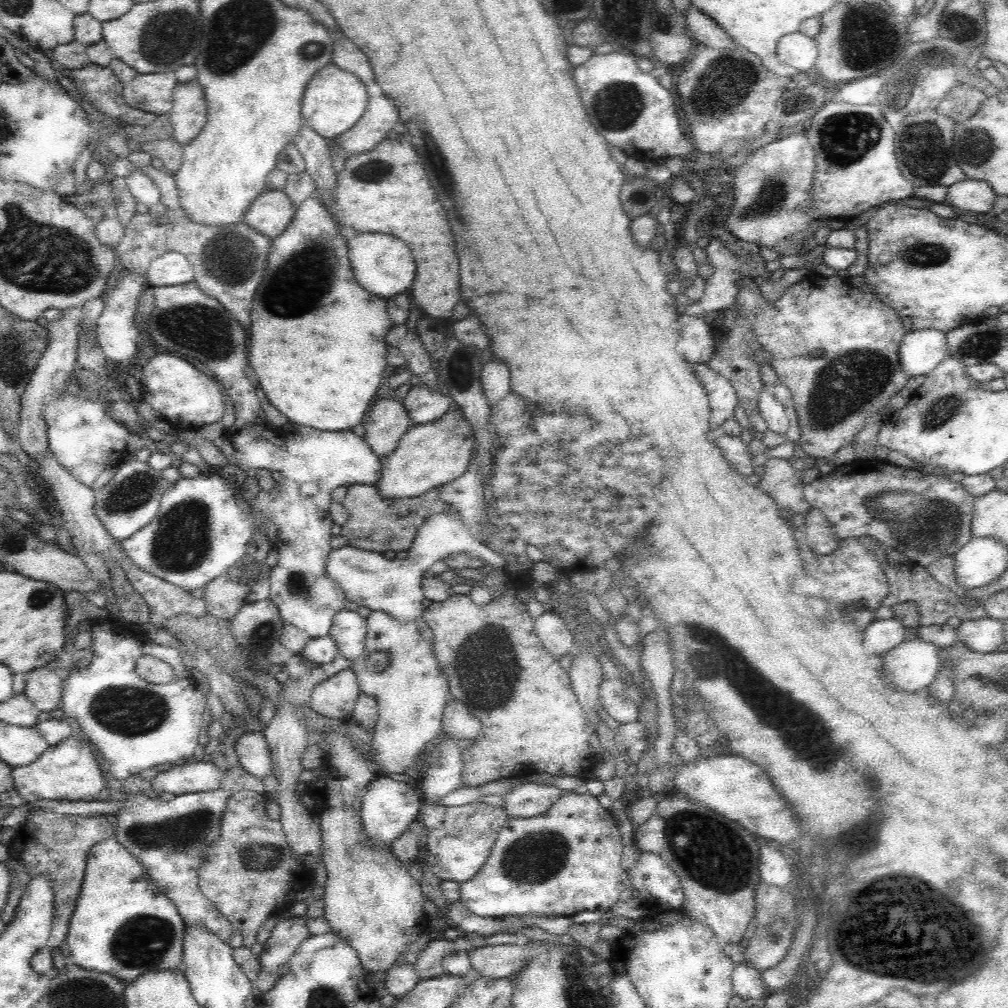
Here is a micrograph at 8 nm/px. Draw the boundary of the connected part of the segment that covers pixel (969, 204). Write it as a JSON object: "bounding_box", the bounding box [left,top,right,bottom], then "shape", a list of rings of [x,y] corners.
{"bounding_box":[947,180,996,214],"shape":[[[964,180],[952,184],[948,187],[947,196],[948,204],[980,214],[990,212],[994,208],[994,198],[996,198],[992,188],[986,182],[978,182],[978,180]]]}

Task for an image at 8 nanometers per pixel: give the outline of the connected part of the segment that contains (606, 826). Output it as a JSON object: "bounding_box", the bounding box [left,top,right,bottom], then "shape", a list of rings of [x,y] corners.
{"bounding_box":[460,792,632,919],"shape":[[[564,792],[560,796],[560,800],[544,815],[534,816],[532,818],[514,818],[509,816],[503,827],[498,833],[496,842],[491,848],[490,854],[478,872],[470,880],[460,883],[460,901],[470,909],[470,912],[483,917],[492,917],[493,919],[503,918],[504,916],[512,916],[514,914],[526,916],[526,914],[534,916],[568,916],[572,917],[583,910],[608,912],[615,905],[622,890],[632,887],[632,881],[629,879],[629,874],[626,869],[622,869],[621,856],[624,845],[621,843],[620,831],[614,820],[610,809],[604,809],[598,803],[596,797],[592,794],[576,794],[576,792]]]}

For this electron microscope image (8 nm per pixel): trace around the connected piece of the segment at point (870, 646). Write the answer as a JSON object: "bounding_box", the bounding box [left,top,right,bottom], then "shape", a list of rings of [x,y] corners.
{"bounding_box":[864,617,905,655],"shape":[[[896,617],[875,619],[864,629],[864,648],[870,655],[884,655],[904,641],[905,624]]]}

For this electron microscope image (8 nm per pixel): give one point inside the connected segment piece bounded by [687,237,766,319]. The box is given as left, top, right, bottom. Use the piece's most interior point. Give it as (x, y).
(720, 292)

